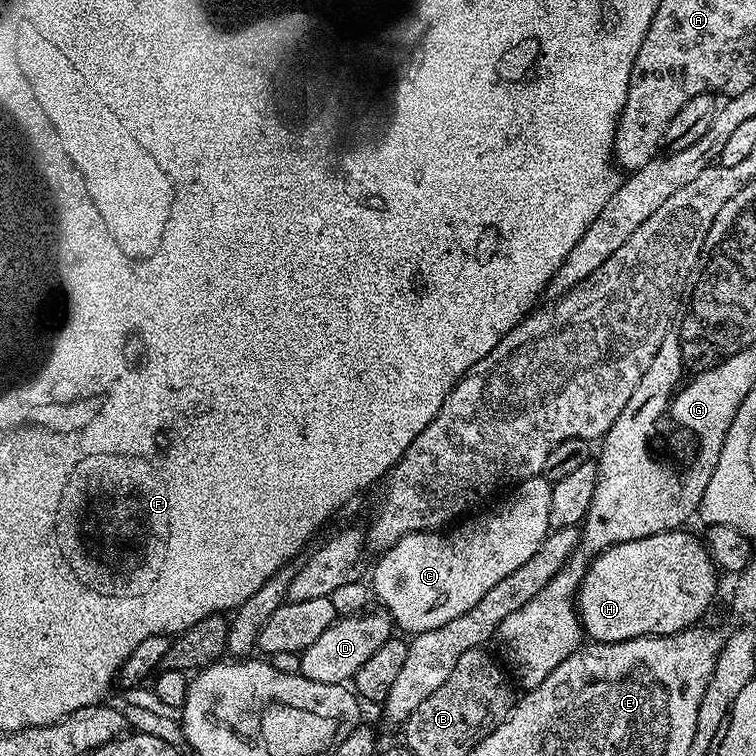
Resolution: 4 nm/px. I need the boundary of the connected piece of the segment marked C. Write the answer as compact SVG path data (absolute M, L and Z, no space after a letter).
M543 474L531 476L515 485L509 491L512 493L497 508L482 513L480 517L469 515L465 524L457 523L448 530L453 532L448 532L445 536L440 530L415 532L406 534L398 542L394 542L394 546L383 549L379 553L380 561L372 568L370 587L375 599L384 603L381 604L383 611L391 616L393 625L401 633L408 632L404 634L438 630L438 626L454 622L458 614L466 614L470 606L478 606L486 590L518 570L518 566L522 566L528 559L534 558L550 531L548 522L552 486L553 481L547 480Z

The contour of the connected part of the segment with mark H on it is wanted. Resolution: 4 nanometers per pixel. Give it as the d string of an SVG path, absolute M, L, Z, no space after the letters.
M688 530L650 534L650 538L605 548L599 556L592 557L576 597L583 635L597 644L613 644L643 636L672 636L683 628L691 628L716 596L716 575L718 569L712 563L707 545L699 535L691 536Z

